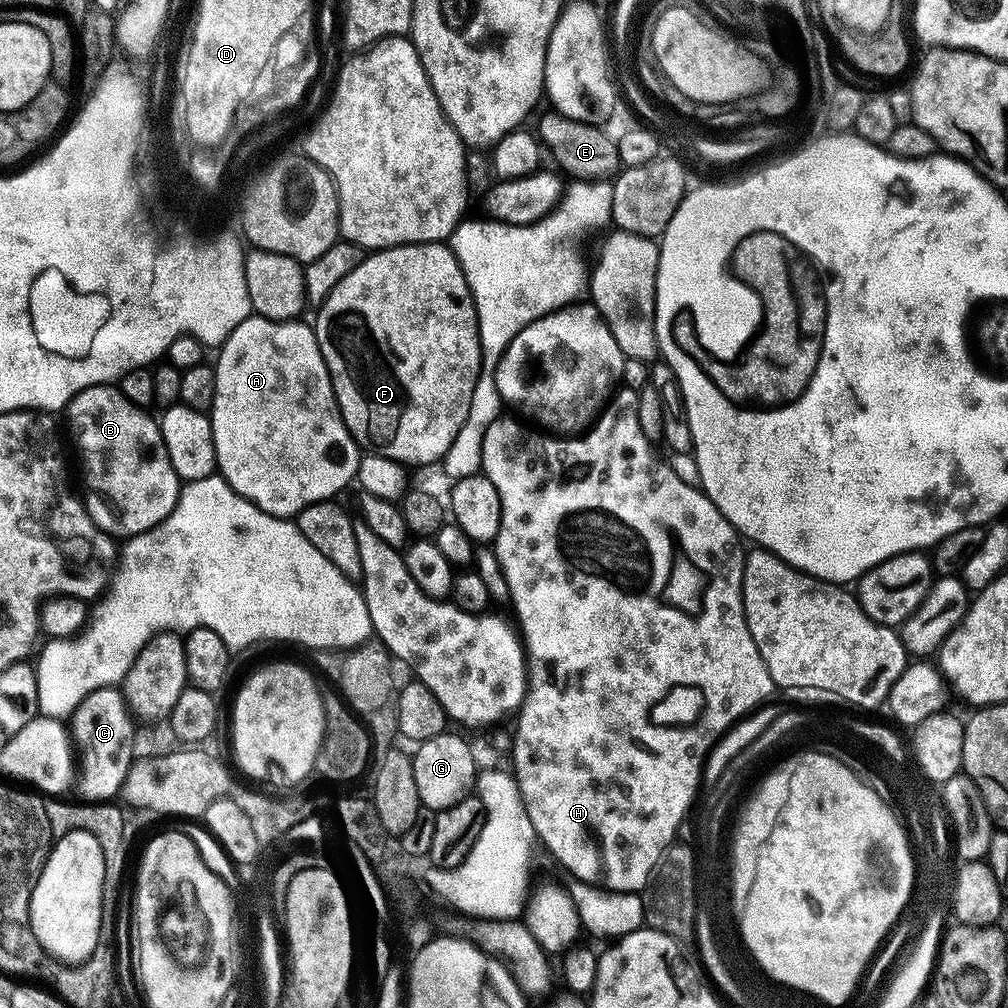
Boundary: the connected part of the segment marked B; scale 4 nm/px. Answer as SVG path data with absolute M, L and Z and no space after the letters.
M95 384L93 388L87 388L81 392L77 392L73 400L68 403L66 415L68 415L68 428L72 431L73 438L76 439L77 450L80 451L80 468L84 471L84 488L88 491L88 500L86 496L83 505L96 525L104 532L108 533L108 535L118 538L127 538L152 529L155 524L162 523L174 510L177 498L182 495L182 481L180 475L177 474L174 470L174 466L170 462L170 454L166 454L166 442L160 433L160 425L157 417L155 415L153 417L148 416L152 414L149 414L145 409L140 408L134 402L127 400L127 398L120 393L119 387L109 386L107 384Z

